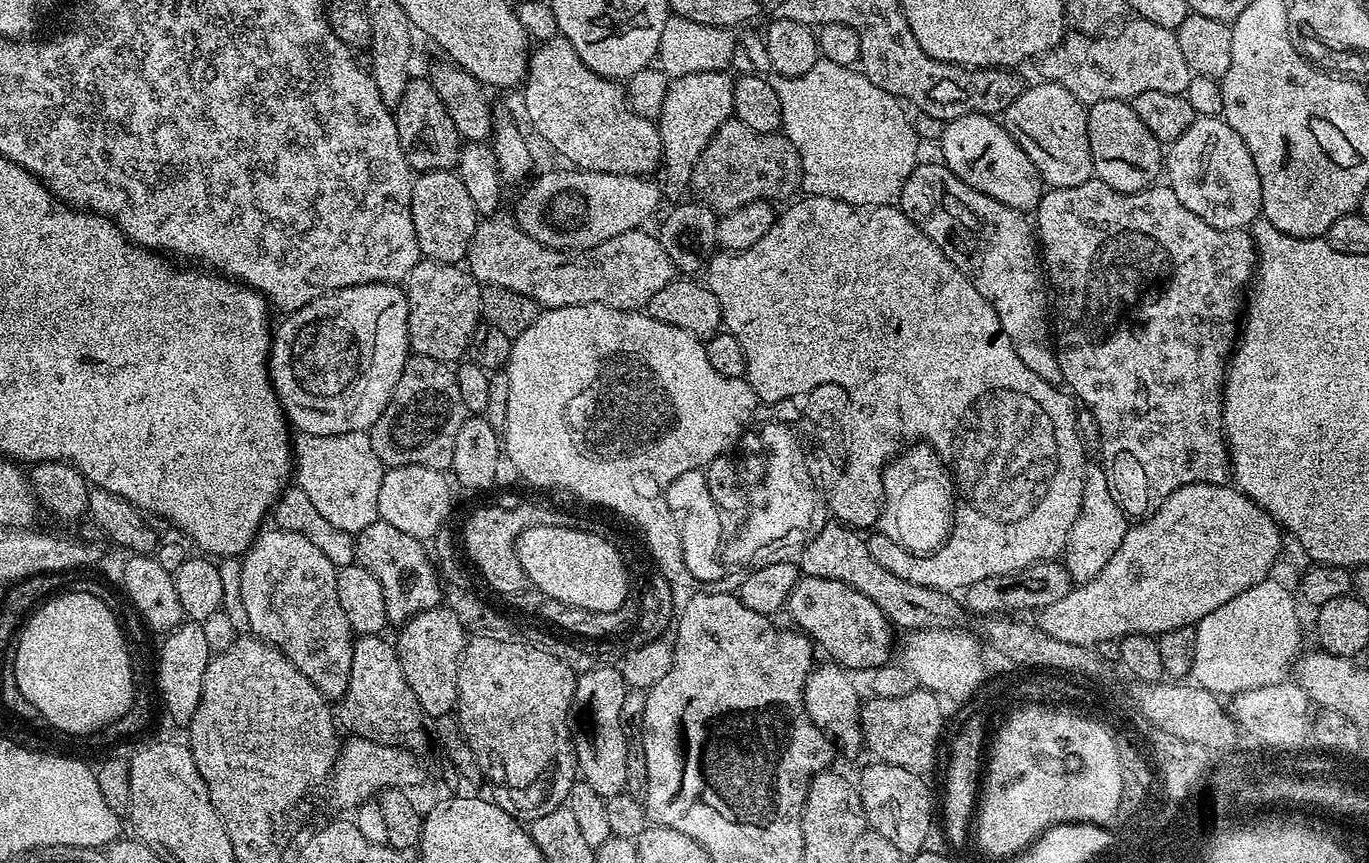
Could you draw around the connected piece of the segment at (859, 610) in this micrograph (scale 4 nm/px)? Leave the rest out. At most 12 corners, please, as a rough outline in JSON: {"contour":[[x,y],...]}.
{"contour":[[801,577],[786,605],[842,668],[889,663],[878,606],[837,579]]}

